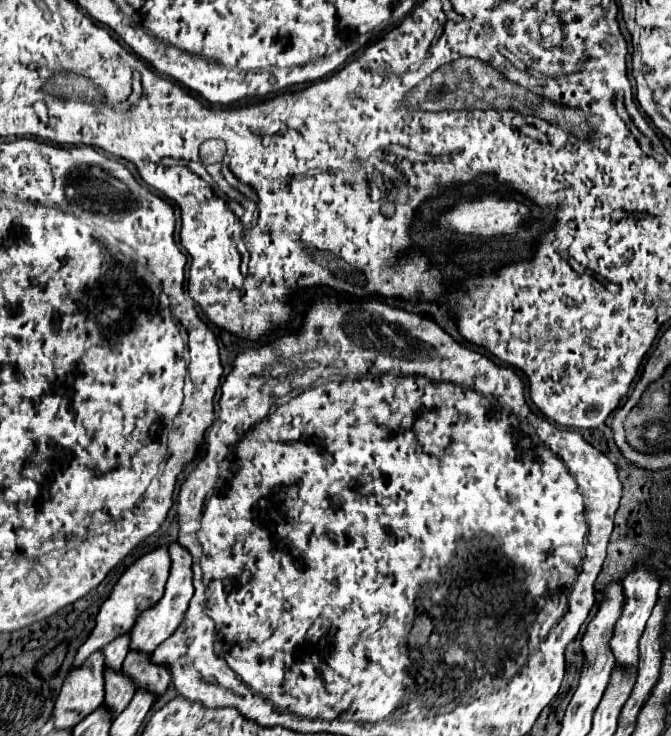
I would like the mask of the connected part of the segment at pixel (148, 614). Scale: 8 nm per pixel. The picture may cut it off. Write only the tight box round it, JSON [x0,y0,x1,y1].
[131,541,193,653]

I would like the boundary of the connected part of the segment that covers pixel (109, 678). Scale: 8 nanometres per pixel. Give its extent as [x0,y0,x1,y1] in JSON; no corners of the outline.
[105,667,137,715]

